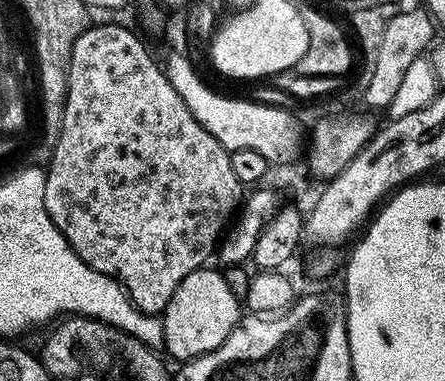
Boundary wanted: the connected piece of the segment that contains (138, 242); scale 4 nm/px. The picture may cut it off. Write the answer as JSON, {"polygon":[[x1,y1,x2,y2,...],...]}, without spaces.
{"polygon":[[99,24,90,26,73,42,71,57,65,68,67,74,67,97,64,101,64,118,61,134,54,152,50,153,51,165,46,165,47,181,45,182,45,210,49,218,61,230,69,246,93,270,113,278,127,289,132,304,148,316,159,316,167,308,173,290,181,278,189,278,193,270,204,267,207,260,216,255,221,237,228,231,233,217,240,211,245,200,245,185,233,171,231,152,209,132,197,118,189,112,188,106,181,100,177,90,166,80,166,74,160,61,151,57,151,52,139,41,135,32,130,32,123,24]]}

